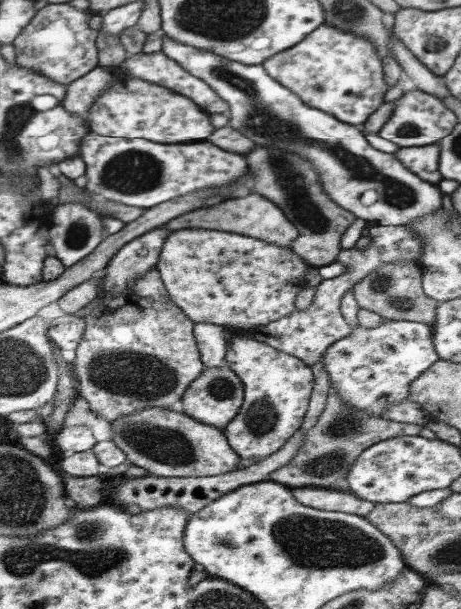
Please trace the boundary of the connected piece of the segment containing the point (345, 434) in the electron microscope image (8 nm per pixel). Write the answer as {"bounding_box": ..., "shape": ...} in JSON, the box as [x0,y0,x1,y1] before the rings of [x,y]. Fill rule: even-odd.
{"bounding_box":[268,387,420,491],"shape":[[[330,387],[317,422],[306,431],[302,444],[295,450],[292,458],[269,473],[268,479],[290,489],[309,486],[347,491],[347,473],[364,449],[392,437],[417,436],[420,428],[420,425],[397,423],[352,409],[340,399],[336,389]]]}

